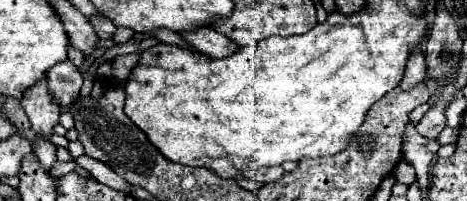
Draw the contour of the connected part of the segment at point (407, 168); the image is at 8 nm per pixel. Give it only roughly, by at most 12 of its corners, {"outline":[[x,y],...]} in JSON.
{"outline":[[399,162],[395,178],[413,184],[415,170],[409,162]]}

